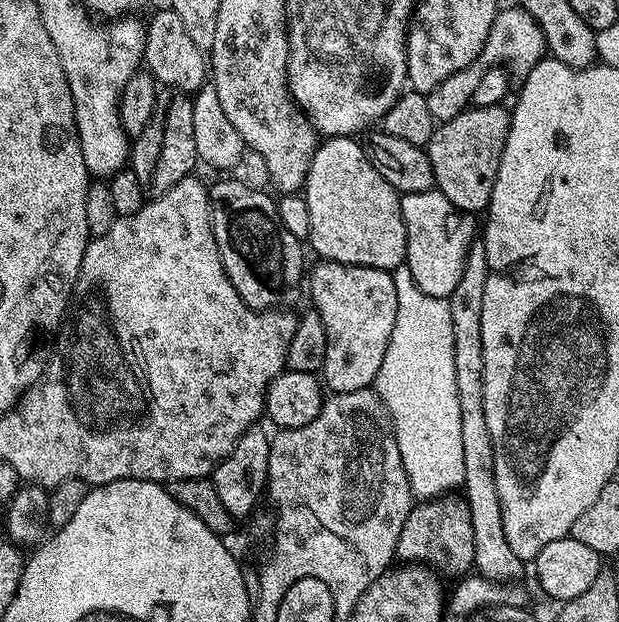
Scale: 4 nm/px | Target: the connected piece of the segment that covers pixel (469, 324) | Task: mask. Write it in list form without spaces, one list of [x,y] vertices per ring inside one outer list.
[[[482,241],[471,244],[465,257],[465,269],[461,269],[461,281],[451,296],[451,316],[455,322],[455,356],[453,378],[457,381],[457,405],[461,405],[461,461],[463,462],[462,498],[467,500],[469,517],[473,521],[474,570],[495,583],[508,582],[511,575],[519,575],[525,560],[513,553],[509,541],[505,541],[505,525],[501,517],[501,501],[497,497],[495,480],[495,454],[493,437],[489,437],[489,425],[485,425],[485,393],[483,374],[485,357],[481,345],[481,301],[485,301],[485,281],[489,267],[485,261],[485,245]]]

